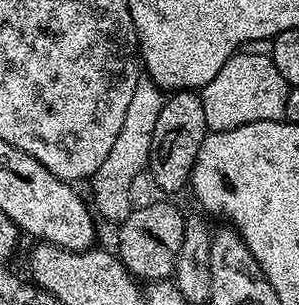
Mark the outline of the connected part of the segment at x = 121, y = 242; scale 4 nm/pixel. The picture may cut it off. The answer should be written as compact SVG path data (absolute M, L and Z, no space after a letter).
M162 199L166 201L154 201L151 205L142 205L131 208L129 215L123 219L117 226L118 229L118 249L116 256L122 262L122 266L130 273L130 276L142 283L173 278L174 264L176 255L180 251L180 243L184 239L184 227L186 226L186 217L176 206L173 200Z

